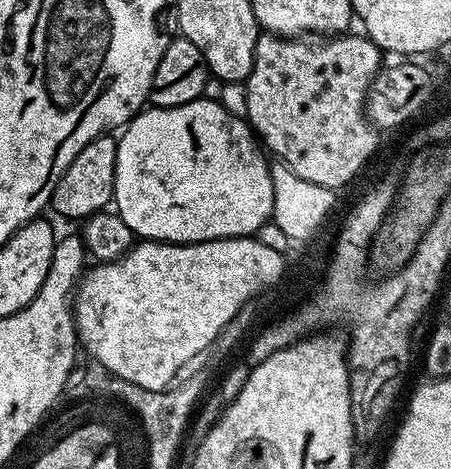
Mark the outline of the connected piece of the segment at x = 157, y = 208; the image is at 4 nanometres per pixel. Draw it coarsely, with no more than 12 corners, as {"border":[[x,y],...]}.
{"border":[[201,96],[116,143],[137,239],[255,235],[274,208],[252,127]]}

